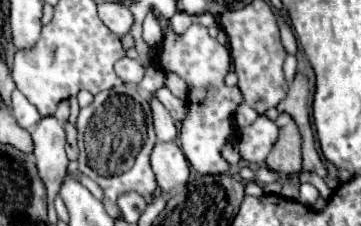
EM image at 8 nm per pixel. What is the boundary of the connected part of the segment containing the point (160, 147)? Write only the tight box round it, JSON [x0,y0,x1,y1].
[152,143,190,193]

